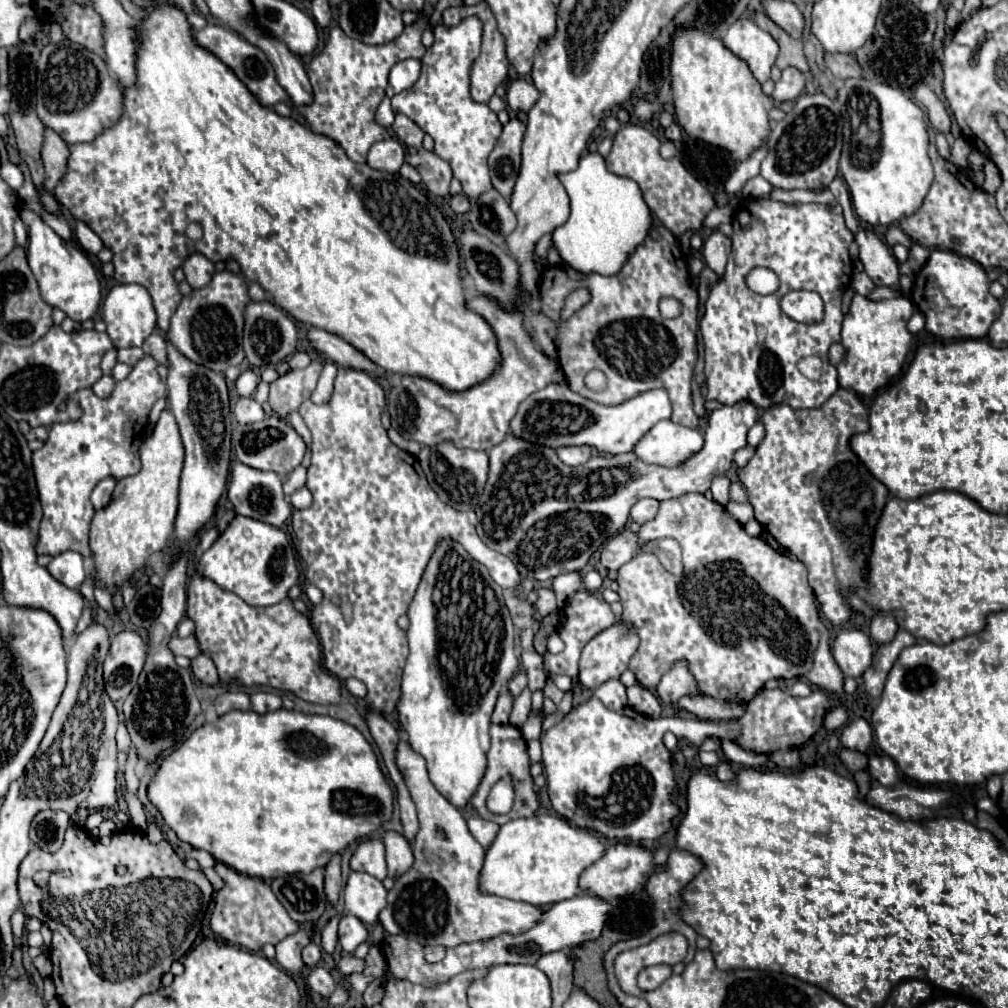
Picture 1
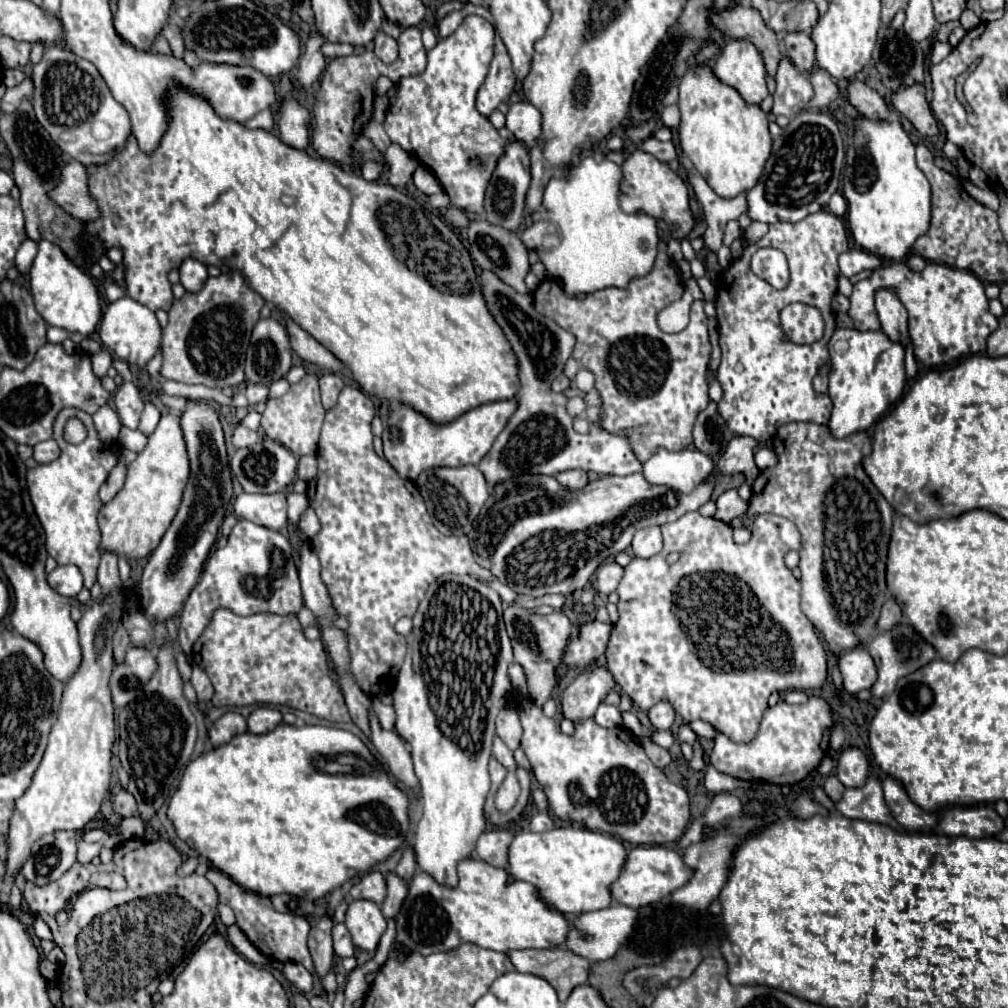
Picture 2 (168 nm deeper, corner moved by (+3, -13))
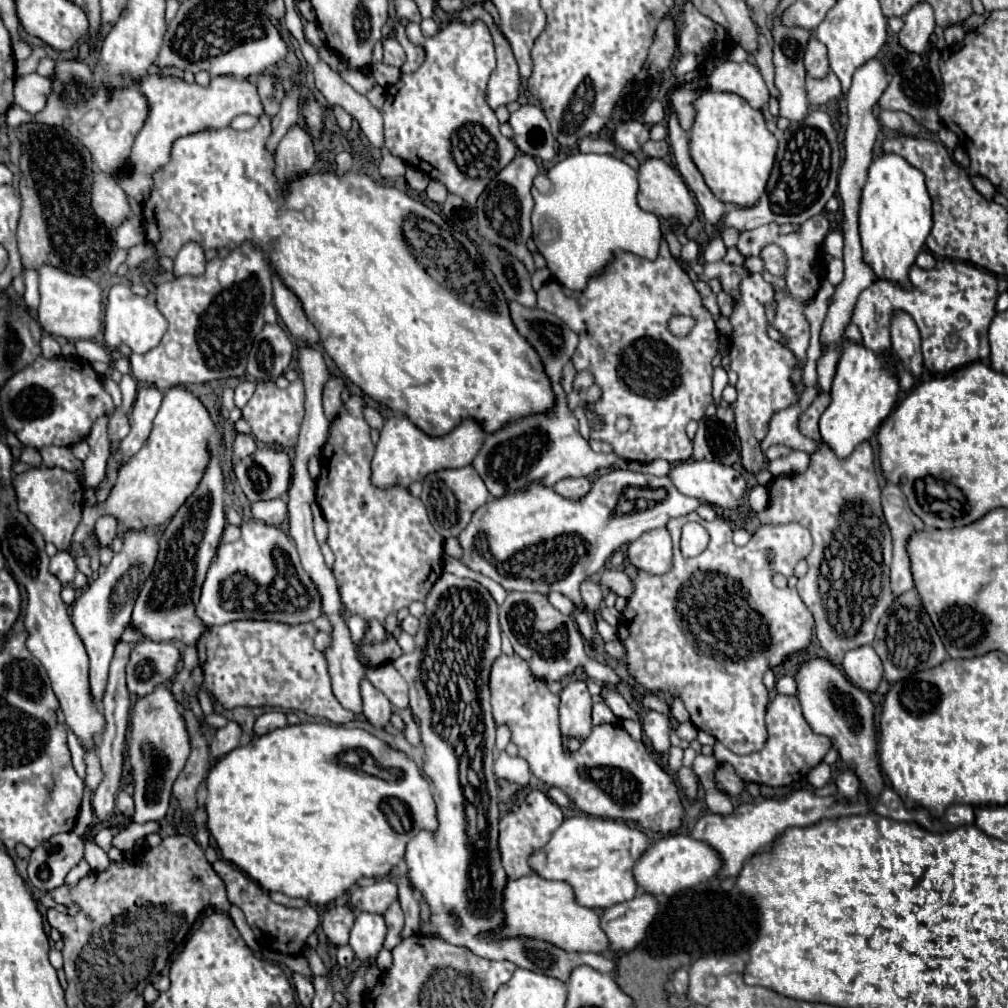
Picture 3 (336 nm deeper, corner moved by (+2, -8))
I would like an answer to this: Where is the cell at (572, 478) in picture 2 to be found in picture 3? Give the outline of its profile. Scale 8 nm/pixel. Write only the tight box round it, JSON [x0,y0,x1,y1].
[553,478,591,500]

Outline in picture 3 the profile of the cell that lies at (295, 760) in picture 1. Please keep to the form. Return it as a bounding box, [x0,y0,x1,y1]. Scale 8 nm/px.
[205,722,437,904]

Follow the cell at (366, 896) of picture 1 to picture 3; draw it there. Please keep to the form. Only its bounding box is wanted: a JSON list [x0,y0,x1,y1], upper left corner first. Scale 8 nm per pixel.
[349,912,387,962]

